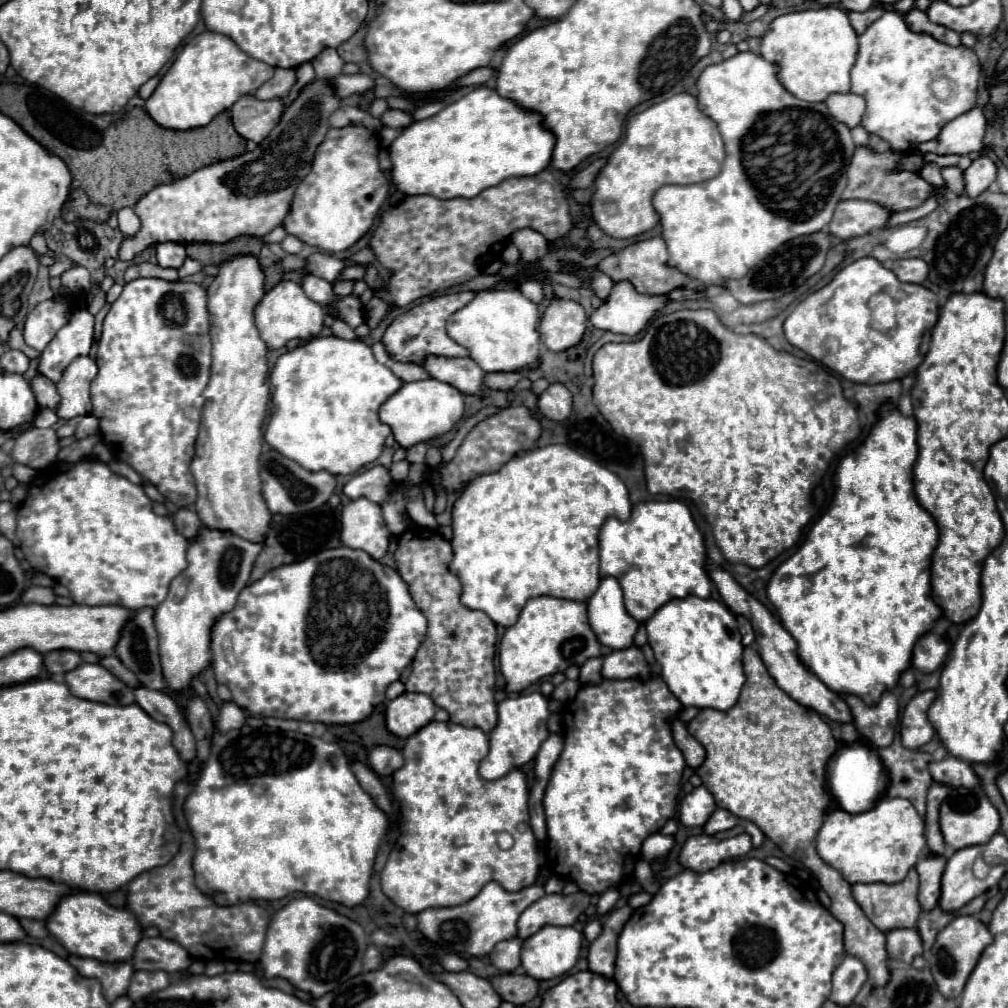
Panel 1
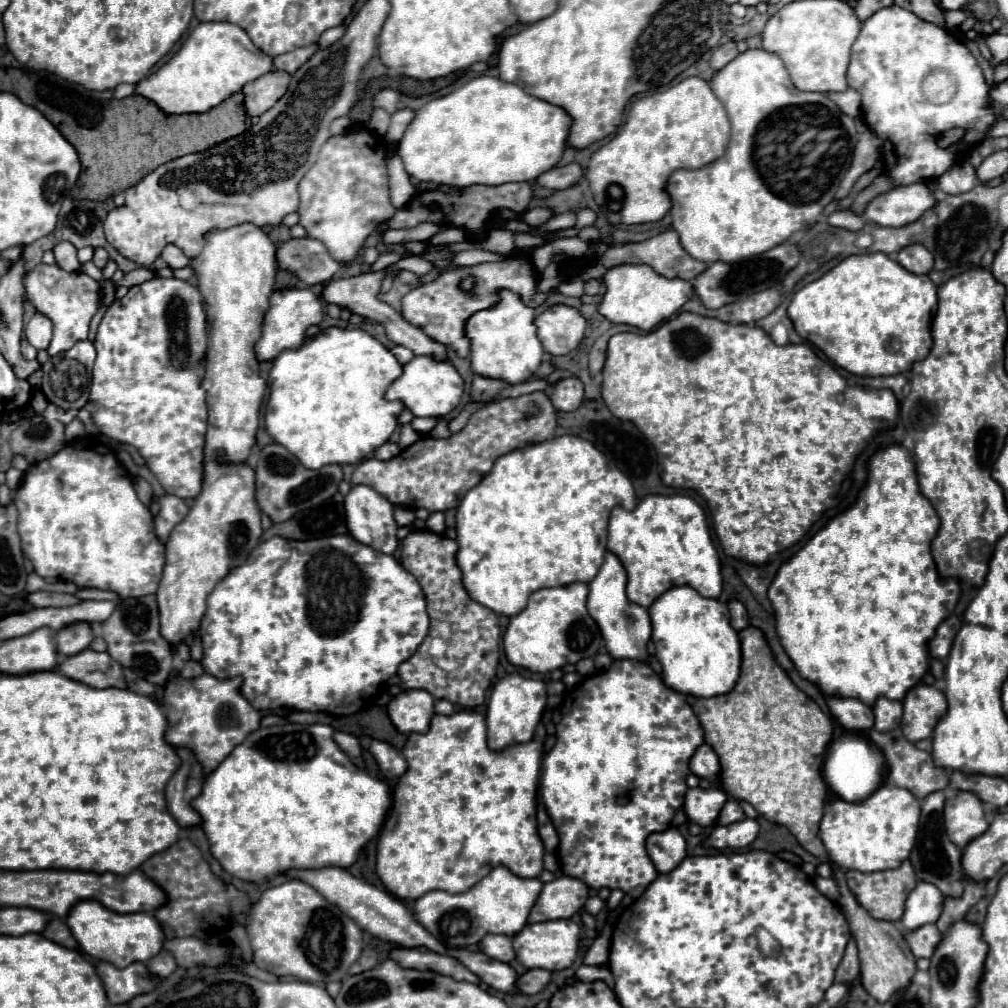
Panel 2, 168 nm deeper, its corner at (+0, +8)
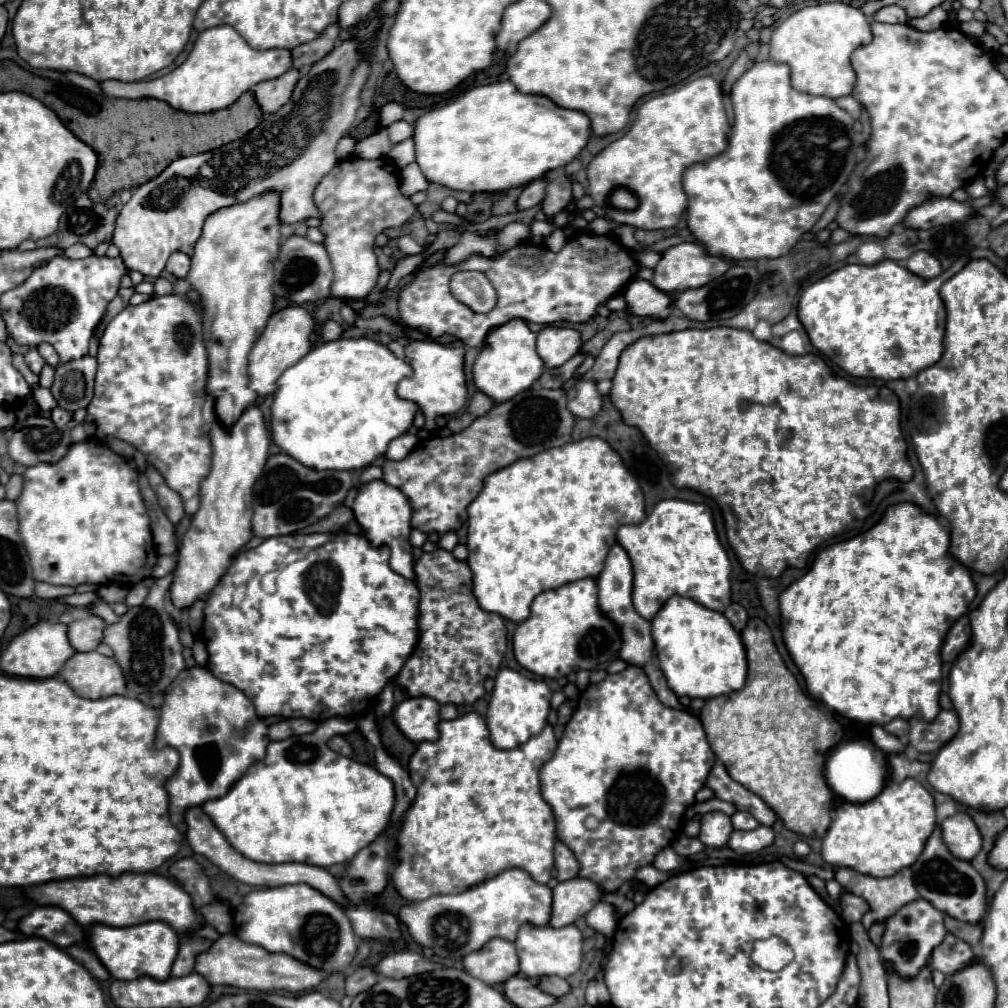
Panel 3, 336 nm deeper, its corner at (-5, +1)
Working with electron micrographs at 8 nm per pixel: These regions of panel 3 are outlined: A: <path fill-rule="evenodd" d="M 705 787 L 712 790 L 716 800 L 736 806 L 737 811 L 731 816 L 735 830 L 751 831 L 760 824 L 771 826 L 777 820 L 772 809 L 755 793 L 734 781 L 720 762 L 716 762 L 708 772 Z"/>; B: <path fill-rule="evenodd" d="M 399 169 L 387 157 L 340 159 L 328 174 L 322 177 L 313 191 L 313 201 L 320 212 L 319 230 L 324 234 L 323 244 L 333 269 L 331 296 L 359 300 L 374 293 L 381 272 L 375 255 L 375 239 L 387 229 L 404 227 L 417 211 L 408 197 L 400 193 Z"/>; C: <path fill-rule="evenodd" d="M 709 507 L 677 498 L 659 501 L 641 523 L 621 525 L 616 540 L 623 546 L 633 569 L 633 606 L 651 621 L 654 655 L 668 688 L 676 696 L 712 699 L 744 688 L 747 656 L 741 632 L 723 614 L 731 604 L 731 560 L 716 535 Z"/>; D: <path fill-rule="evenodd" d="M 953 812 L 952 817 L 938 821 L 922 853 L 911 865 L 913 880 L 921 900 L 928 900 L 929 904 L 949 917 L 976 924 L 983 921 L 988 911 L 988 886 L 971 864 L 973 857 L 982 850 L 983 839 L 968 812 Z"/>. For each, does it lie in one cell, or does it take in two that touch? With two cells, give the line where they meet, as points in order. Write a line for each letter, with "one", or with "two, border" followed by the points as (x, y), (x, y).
A: two, border (737, 810), (746, 810), (760, 823)
B: one
C: two, border (722, 613), (687, 596), (676, 594), (671, 596), (658, 609), (651, 620)
D: two, border (938, 825), (941, 837), (948, 850), (954, 856), (970, 862)

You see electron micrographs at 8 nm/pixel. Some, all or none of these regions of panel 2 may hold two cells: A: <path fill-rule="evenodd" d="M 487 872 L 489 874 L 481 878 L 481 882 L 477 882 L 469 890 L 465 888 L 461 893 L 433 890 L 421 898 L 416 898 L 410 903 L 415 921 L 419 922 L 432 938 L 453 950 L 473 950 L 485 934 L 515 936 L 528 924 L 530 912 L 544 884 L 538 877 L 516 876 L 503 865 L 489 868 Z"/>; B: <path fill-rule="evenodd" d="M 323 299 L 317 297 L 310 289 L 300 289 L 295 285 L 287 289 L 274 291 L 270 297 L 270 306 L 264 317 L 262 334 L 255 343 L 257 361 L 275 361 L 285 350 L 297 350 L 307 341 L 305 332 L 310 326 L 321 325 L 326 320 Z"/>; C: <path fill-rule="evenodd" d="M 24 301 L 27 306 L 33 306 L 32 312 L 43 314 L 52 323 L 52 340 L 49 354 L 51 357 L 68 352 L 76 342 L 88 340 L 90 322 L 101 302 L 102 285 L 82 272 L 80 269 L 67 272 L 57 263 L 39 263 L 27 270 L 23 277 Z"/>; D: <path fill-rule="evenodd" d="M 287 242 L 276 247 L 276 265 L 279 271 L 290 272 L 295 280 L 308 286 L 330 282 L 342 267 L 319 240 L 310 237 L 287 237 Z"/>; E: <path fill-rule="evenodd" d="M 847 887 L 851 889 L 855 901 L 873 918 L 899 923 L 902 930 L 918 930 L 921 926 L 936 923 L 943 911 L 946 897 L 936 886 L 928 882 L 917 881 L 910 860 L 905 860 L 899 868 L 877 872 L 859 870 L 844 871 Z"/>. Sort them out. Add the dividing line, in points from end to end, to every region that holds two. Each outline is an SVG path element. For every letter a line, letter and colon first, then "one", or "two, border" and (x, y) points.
A: one
B: one
C: one
D: one
E: two, border (918, 881), (903, 902), (899, 922)

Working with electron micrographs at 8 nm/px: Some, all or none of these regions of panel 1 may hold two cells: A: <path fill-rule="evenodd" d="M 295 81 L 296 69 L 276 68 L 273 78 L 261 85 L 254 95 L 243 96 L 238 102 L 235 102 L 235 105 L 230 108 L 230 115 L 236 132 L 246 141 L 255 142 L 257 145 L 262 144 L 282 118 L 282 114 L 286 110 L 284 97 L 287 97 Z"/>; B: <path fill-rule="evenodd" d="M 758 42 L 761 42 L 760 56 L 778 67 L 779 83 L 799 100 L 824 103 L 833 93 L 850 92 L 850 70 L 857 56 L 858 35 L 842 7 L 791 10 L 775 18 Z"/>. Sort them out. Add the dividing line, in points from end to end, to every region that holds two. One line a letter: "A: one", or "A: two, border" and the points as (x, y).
A: two, border (253, 95), (264, 100), (283, 99)
B: one

